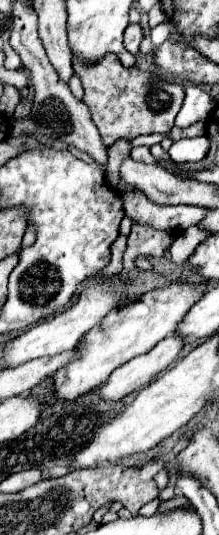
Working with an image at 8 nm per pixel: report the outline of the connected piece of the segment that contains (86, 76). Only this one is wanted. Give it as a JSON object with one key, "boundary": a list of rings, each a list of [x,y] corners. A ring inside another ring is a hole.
{"boundary":[[[115,54],[105,56],[99,64],[83,66],[73,62],[75,74],[81,78],[85,96],[83,102],[91,110],[91,118],[101,132],[103,144],[111,146],[117,140],[133,140],[141,134],[167,134],[173,128],[175,116],[183,104],[185,90],[177,82],[163,80],[155,72],[139,70],[137,66],[125,68]],[[149,76],[149,78],[135,78]]]}

